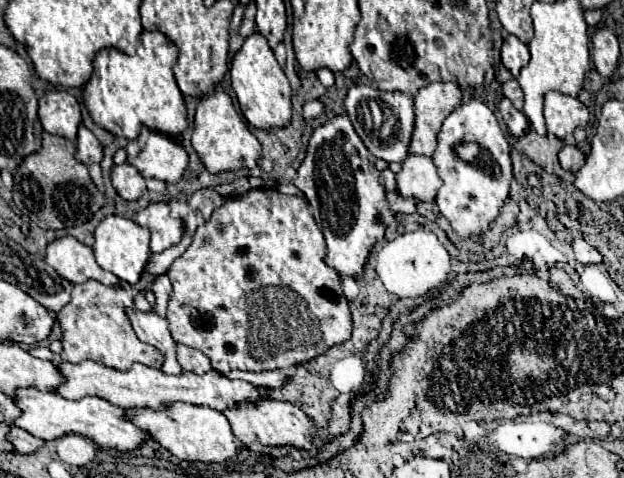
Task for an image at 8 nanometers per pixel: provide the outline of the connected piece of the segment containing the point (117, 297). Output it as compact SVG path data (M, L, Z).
M143 272L141 280L131 288L105 286L97 280L75 284L71 292L71 302L63 306L63 310L57 314L57 320L63 330L61 360L71 364L79 364L83 360L95 360L95 362L101 362L103 366L109 366L121 372L129 370L131 364L135 362L147 364L151 368L161 368L163 354L135 336L133 326L125 314L125 308L129 306L127 302L133 302L135 296L143 290L143 286L151 286L151 282L153 282L153 276Z

